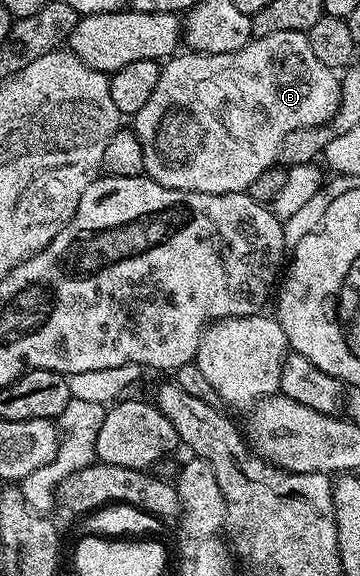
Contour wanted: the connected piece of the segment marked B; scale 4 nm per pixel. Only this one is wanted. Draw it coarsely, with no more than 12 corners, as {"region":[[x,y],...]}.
{"region":[[307,32],[161,67],[143,175],[247,192],[341,77]]}

